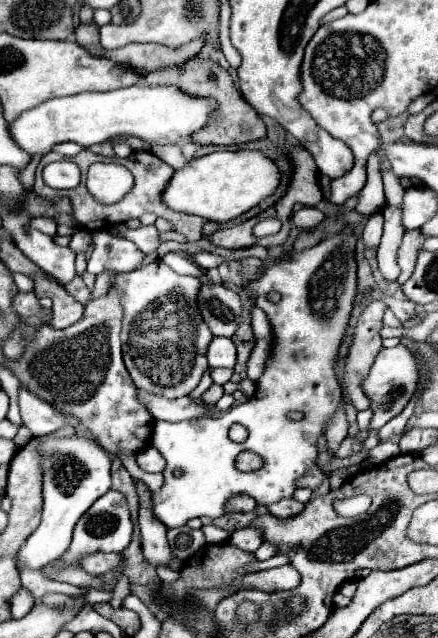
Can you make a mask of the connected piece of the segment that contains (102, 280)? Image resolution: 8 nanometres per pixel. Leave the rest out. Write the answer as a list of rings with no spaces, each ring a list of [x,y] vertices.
[[[104,272],[104,274],[98,274],[98,276],[96,276],[96,286],[94,286],[94,290],[92,290],[92,296],[94,296],[94,298],[104,296],[116,276],[118,276],[118,272]]]

